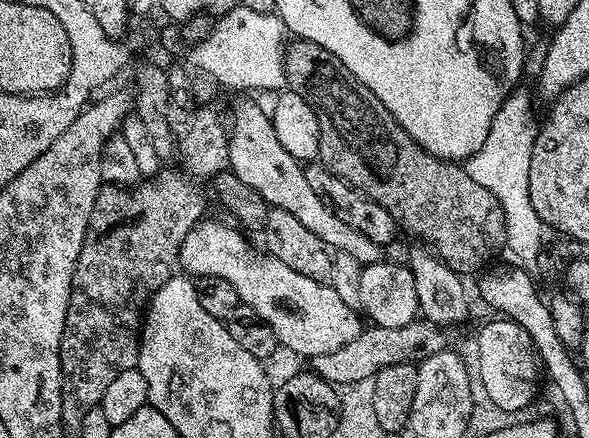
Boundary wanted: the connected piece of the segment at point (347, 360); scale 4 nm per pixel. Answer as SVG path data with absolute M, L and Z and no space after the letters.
M416 319L405 326L387 329L376 325L368 326L355 341L341 346L334 353L317 354L310 358L309 364L314 374L336 387L346 387L361 380L373 378L379 369L387 365L406 362L422 362L437 354L441 347L437 343L437 334L443 331L441 325L424 319Z

